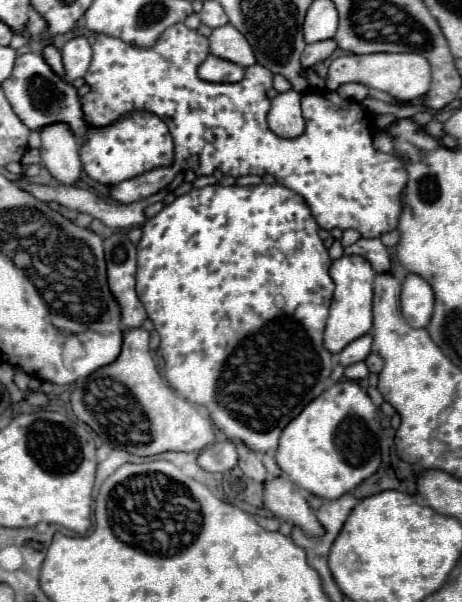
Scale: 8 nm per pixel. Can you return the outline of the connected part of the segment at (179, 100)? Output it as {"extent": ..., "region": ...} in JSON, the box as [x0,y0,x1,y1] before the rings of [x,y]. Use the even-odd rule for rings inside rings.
{"extent":[81,23,407,237],"region":[[[177,23],[177,25],[169,27],[167,31],[163,31],[163,35],[159,37],[157,45],[151,47],[151,49],[137,49],[137,47],[133,47],[133,45],[127,45],[127,43],[115,39],[115,37],[97,35],[97,39],[95,39],[95,43],[93,43],[93,59],[91,59],[89,71],[85,73],[85,83],[91,87],[91,91],[81,99],[83,119],[85,119],[91,127],[101,129],[101,127],[113,125],[115,121],[119,121],[121,117],[125,117],[125,115],[129,115],[129,113],[133,113],[133,111],[147,111],[147,113],[155,113],[157,117],[161,117],[161,119],[165,121],[165,125],[169,127],[169,133],[173,135],[173,141],[175,141],[175,161],[173,161],[173,165],[167,167],[167,169],[153,169],[153,171],[143,173],[143,175],[139,175],[139,177],[125,179],[125,181],[121,181],[121,183],[109,185],[109,193],[111,193],[111,197],[113,197],[115,201],[119,201],[119,203],[143,201],[143,199],[147,199],[149,195],[155,195],[157,191],[165,189],[165,187],[177,177],[177,173],[185,173],[187,169],[189,169],[189,171],[195,171],[197,177],[201,177],[201,175],[213,175],[215,169],[219,169],[219,171],[223,171],[225,175],[231,175],[231,177],[243,177],[243,175],[259,175],[259,177],[263,177],[263,175],[269,173],[269,175],[273,175],[273,177],[277,179],[279,185],[283,185],[283,187],[295,191],[299,197],[303,197],[305,203],[309,205],[309,209],[311,209],[311,213],[313,213],[317,225],[323,227],[323,229],[327,229],[327,231],[331,231],[333,227],[339,227],[339,229],[355,229],[355,231],[361,233],[361,237],[379,237],[379,235],[383,235],[383,233],[387,233],[387,231],[397,229],[397,221],[399,221],[399,213],[401,213],[401,191],[403,191],[403,187],[405,187],[405,183],[407,183],[407,171],[405,171],[403,163],[401,163],[395,155],[387,155],[387,153],[381,153],[381,151],[375,151],[375,149],[373,149],[373,145],[371,145],[371,131],[369,131],[369,119],[367,119],[365,109],[363,109],[359,103],[349,101],[349,99],[343,99],[343,97],[337,95],[335,91],[327,91],[327,89],[325,89],[325,91],[307,91],[307,93],[303,93],[303,97],[301,97],[301,109],[303,109],[303,119],[305,119],[305,133],[303,133],[301,137],[295,137],[295,139],[283,139],[283,137],[273,135],[271,129],[267,127],[267,113],[269,113],[269,109],[271,109],[271,99],[267,97],[267,91],[273,87],[273,73],[271,73],[267,67],[255,63],[255,65],[251,65],[251,67],[245,69],[245,77],[243,77],[239,83],[207,83],[207,81],[201,81],[201,79],[197,77],[197,67],[203,63],[203,59],[207,57],[207,53],[209,53],[209,39],[203,37],[203,35],[199,35],[197,31],[187,29],[183,23]]]}

